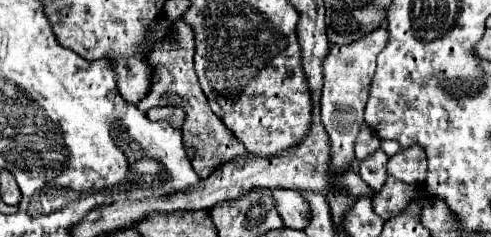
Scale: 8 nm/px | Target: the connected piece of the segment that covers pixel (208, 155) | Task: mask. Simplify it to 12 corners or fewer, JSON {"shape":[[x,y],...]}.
{"shape":[[193,32],[151,52],[155,84],[137,108],[181,106],[183,146],[207,178],[245,148],[211,112],[193,68]]}

